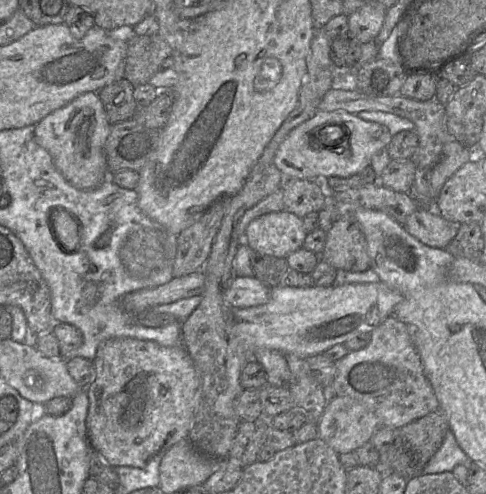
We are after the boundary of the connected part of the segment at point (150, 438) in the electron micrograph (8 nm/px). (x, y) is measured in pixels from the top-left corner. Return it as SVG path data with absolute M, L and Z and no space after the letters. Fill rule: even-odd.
M113 338L106 340L99 345L96 356L92 362L95 369L95 378L85 389L89 399L86 427L92 449L97 452L109 466L143 468L154 458L164 455L180 440L188 437L189 431L194 425L201 400L201 377L192 358L183 345L165 347L149 340Z

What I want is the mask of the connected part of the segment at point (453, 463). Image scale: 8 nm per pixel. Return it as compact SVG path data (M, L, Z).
M449 429L443 442L434 456L423 468L423 474L451 472L457 465L468 464L469 457L456 441L453 432Z

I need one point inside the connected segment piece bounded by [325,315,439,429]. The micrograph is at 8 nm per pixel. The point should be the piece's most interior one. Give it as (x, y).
(387, 376)

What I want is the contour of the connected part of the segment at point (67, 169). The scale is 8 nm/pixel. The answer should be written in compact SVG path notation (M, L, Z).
M86 92L34 125L34 135L36 142L48 151L68 183L79 190L91 190L109 177L105 143L111 127L98 93Z

